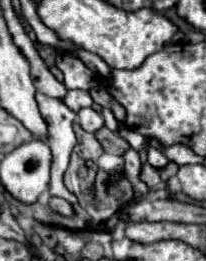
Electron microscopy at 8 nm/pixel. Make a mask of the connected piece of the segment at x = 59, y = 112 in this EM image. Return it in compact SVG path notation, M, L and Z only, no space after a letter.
M35 93L37 107L41 111L41 117L47 123L47 143L53 151L53 165L51 165L51 183L49 193L55 197L63 197L70 203L78 203L78 199L67 187L63 185L63 173L69 165L69 155L77 143L73 133L73 121L75 113L59 99L49 99L43 93Z

